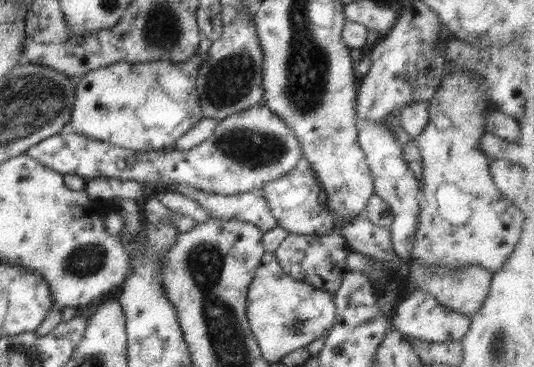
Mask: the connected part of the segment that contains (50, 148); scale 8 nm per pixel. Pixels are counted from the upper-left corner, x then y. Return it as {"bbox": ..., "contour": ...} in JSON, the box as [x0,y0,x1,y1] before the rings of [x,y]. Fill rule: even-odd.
{"bbox":[26,104,304,196],"contour":[[[264,104],[221,119],[212,136],[191,150],[171,149],[168,153],[164,149],[129,150],[77,133],[57,133],[34,144],[26,153],[63,175],[137,181],[161,190],[185,183],[195,190],[225,196],[249,191],[259,193],[264,184],[287,174],[304,157],[292,128]]]}

